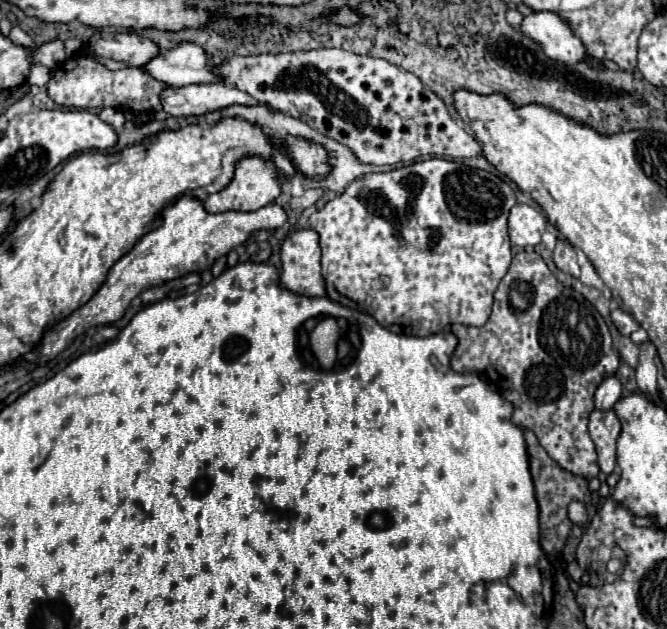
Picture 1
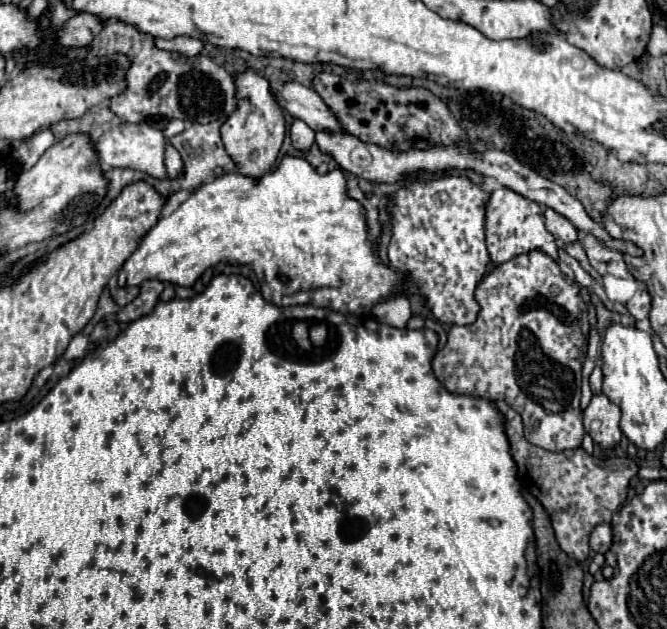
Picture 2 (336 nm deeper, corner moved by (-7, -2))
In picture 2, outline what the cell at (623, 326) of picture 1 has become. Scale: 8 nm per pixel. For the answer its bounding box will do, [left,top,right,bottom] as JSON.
[627,287,651,319]

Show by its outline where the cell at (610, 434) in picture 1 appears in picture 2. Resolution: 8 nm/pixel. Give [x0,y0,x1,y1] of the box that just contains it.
[583,395,621,449]

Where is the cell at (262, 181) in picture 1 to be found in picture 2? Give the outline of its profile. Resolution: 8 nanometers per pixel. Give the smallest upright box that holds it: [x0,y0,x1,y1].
[221,69,285,179]

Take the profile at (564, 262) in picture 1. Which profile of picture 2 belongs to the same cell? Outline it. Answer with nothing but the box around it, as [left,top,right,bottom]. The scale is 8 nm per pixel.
[543,209,577,245]

